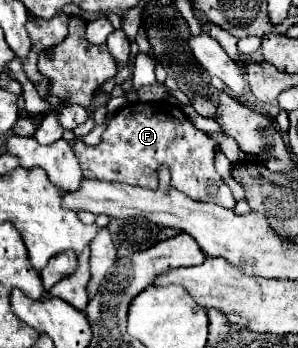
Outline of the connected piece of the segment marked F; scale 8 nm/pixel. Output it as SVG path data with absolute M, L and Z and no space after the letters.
M126 103L116 113L108 117L108 125L100 137L98 145L86 145L82 141L74 143L74 153L80 161L86 179L118 181L138 187L158 187L158 167L170 169L170 185L194 201L212 202L233 210L236 200L230 187L218 175L214 167L216 139L204 131L198 131L180 107L170 103Z

